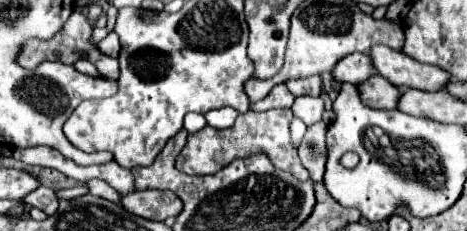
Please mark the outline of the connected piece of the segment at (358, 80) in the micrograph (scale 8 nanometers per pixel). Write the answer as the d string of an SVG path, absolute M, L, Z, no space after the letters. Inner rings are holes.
M349 54L349 58L343 58L337 64L337 70L333 70L335 80L339 82L351 82L351 84L363 84L367 78L375 74L375 66L371 62L369 54Z

